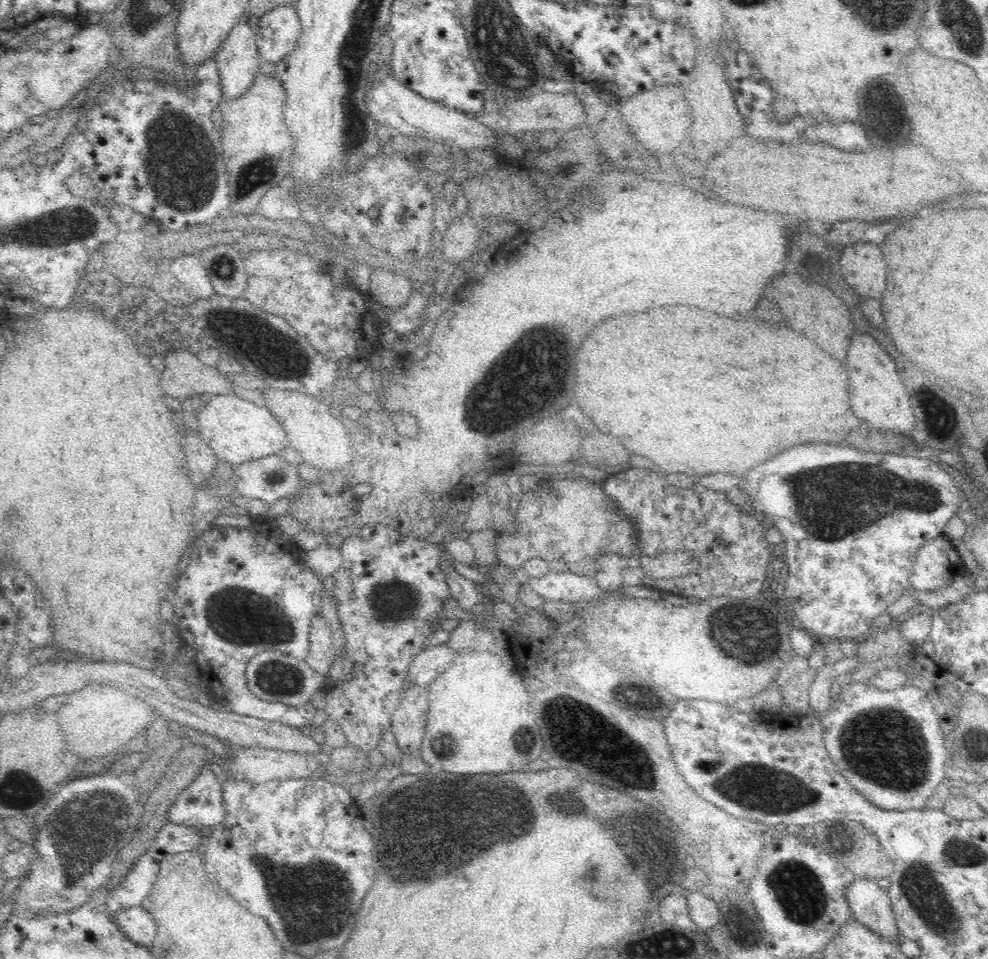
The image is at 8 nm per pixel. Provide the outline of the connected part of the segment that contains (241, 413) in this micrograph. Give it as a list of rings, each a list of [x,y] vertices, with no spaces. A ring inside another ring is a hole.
[[[214,396],[200,414],[200,434],[216,452],[216,458],[230,464],[244,464],[286,448],[286,432],[282,430],[282,423],[272,416],[272,411],[238,396]]]

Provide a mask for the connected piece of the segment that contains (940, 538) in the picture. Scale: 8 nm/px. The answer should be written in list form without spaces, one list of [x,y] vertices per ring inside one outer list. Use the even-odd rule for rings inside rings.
[[[949,533],[935,536],[916,553],[911,587],[926,592],[946,588],[956,574],[963,572],[963,566],[958,551],[950,543]]]

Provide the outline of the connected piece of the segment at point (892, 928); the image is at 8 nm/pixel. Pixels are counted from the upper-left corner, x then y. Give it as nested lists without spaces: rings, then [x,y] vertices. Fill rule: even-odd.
[[[856,877],[846,892],[853,916],[860,923],[886,938],[904,940],[884,883]]]

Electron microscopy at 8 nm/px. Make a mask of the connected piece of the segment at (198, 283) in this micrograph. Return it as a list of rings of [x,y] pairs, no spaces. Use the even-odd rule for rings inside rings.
[[[198,254],[180,256],[168,263],[166,268],[198,299],[215,295],[213,284]]]

